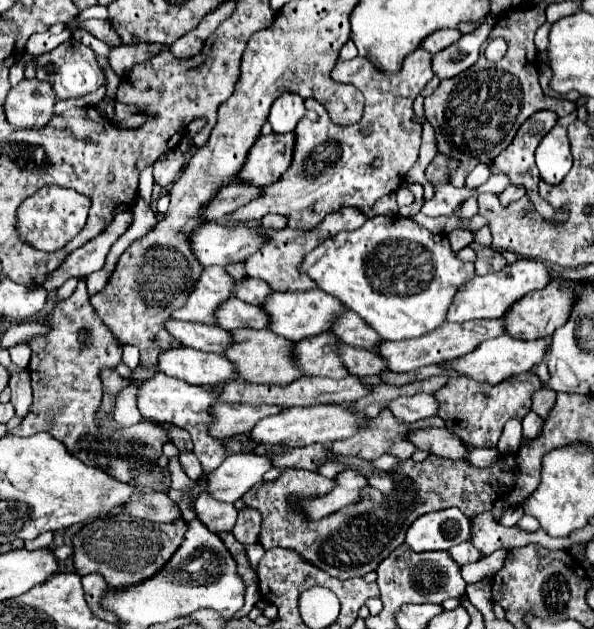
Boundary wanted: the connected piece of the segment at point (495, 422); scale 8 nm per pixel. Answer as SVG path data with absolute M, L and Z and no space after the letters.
M523 374L521 378L511 378L509 382L501 382L501 386L493 386L489 390L483 390L483 384L465 376L449 378L447 386L443 386L437 394L437 400L441 402L437 416L443 418L447 428L467 444L475 448L497 448L505 424L513 418L525 418L531 410L531 398L539 388L541 380L537 374Z

